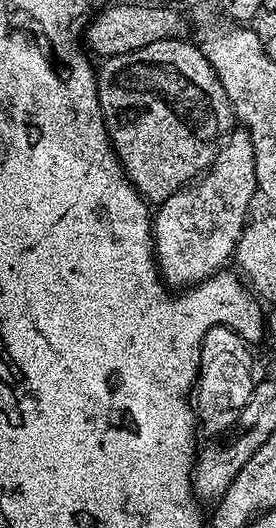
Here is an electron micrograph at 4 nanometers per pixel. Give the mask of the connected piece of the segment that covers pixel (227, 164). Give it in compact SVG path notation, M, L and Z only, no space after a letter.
M244 128L232 130L229 138L220 142L213 164L203 176L186 185L178 193L160 202L151 221L153 251L159 276L166 286L192 287L218 272L225 260L237 248L241 231L247 224L245 212L258 196L253 144Z

